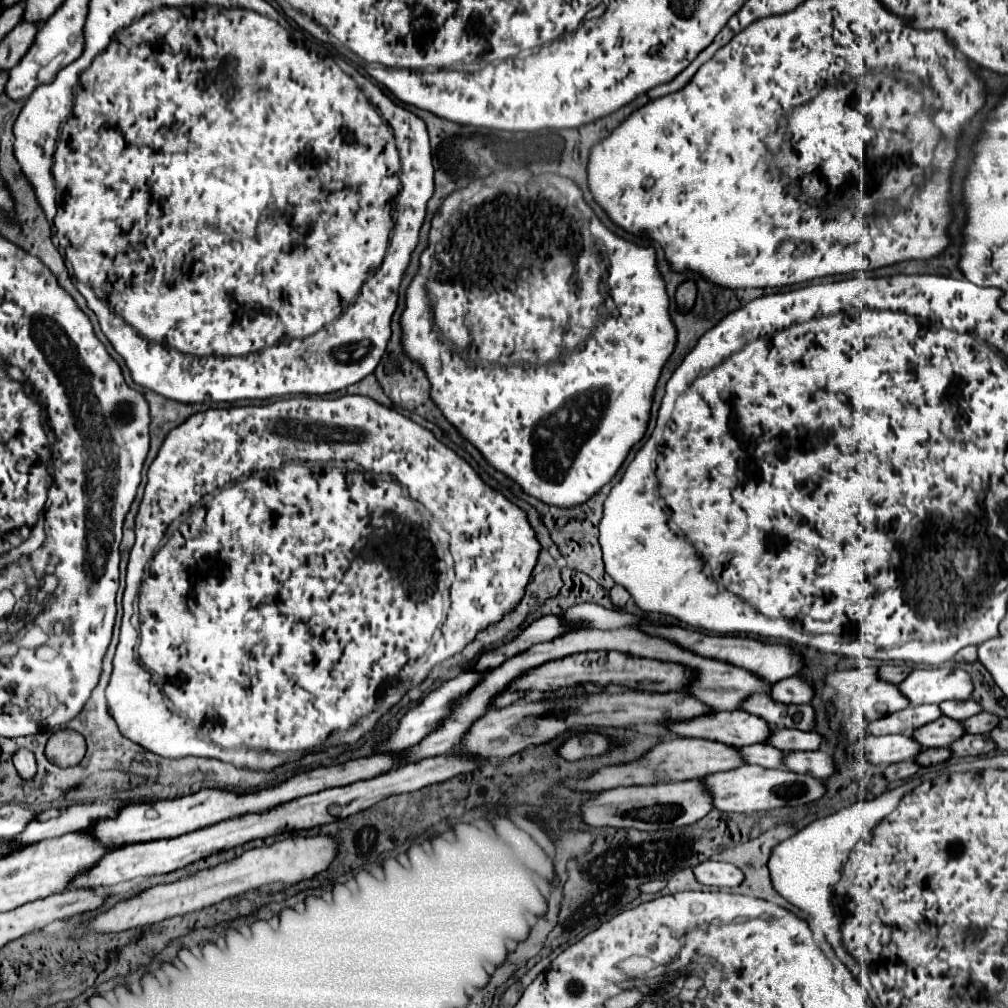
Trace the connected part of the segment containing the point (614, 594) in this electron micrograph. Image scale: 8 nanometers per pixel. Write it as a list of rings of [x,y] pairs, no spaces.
[[[614,585],[614,587],[612,587],[612,591],[610,591],[610,601],[614,603],[614,607],[624,609],[624,605],[626,605],[628,599],[630,599],[630,593],[628,593],[624,587],[620,587],[620,585]]]

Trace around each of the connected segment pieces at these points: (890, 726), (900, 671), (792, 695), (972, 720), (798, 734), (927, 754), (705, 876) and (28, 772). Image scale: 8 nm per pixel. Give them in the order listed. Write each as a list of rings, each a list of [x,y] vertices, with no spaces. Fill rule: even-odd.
[[[918,705],[918,707],[906,707],[898,713],[892,713],[888,717],[882,717],[878,721],[872,721],[868,725],[870,735],[910,735],[914,729],[938,719],[942,713],[938,713],[936,705]]]
[[[882,665],[882,667],[878,667],[878,679],[894,683],[894,685],[902,683],[908,673],[910,673],[908,665]]]
[[[790,677],[774,683],[770,689],[770,697],[776,703],[784,703],[784,705],[808,703],[812,699],[812,687],[800,677]]]
[[[978,713],[962,721],[962,725],[964,725],[964,733],[986,735],[990,729],[994,729],[994,725],[998,725],[998,717],[994,717],[992,713]]]
[[[772,729],[770,737],[764,741],[784,753],[788,751],[814,751],[822,743],[822,737],[814,731],[798,731],[798,729]]]
[[[922,749],[914,761],[920,765],[920,767],[928,767],[928,765],[934,765],[934,763],[942,763],[950,757],[950,749]]]
[[[702,861],[692,871],[698,883],[708,887],[736,887],[744,879],[742,871],[736,869],[736,865],[720,863],[720,861]]]
[[[20,749],[16,755],[14,755],[14,767],[18,771],[18,775],[24,779],[24,781],[32,781],[38,773],[38,767],[36,767],[36,759],[30,751],[26,749]]]

